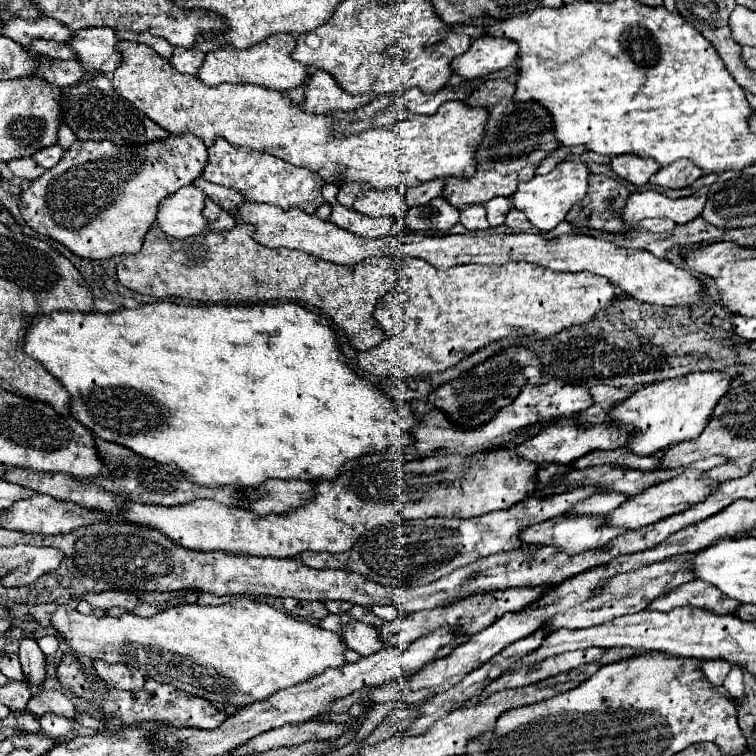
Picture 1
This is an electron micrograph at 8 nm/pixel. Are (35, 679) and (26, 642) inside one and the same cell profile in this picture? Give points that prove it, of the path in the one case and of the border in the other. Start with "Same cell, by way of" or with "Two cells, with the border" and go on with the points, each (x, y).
Same cell, by way of (35, 668)

